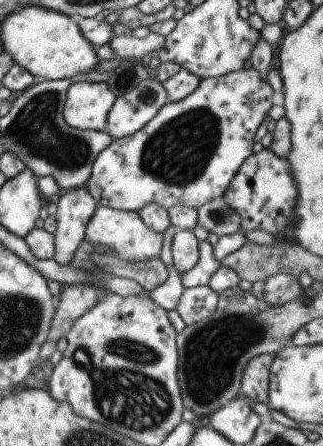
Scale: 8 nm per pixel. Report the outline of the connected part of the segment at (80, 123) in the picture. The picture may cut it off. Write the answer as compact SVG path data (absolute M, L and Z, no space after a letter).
M76 82L68 88L63 118L79 130L104 132L116 95L106 82Z

